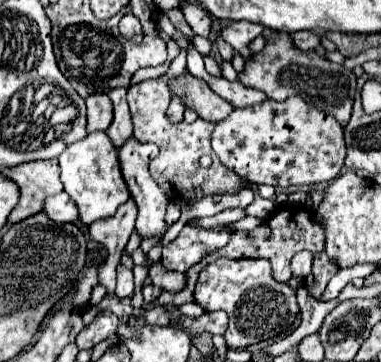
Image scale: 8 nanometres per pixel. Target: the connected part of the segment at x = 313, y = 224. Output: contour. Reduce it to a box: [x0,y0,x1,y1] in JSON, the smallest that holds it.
[151,205,325,307]

